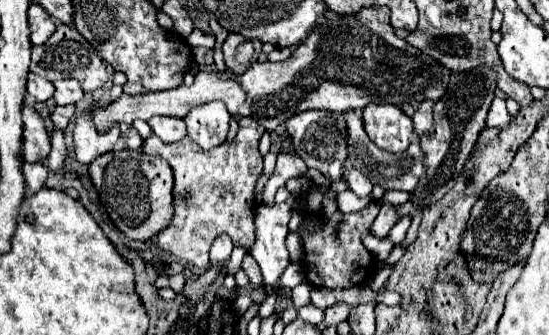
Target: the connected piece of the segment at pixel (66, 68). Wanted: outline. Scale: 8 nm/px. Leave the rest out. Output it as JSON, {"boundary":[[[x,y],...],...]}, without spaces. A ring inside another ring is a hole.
{"boundary":[[[59,24],[55,34],[49,38],[49,42],[41,46],[33,46],[29,72],[43,76],[49,82],[55,82],[61,78],[77,78],[81,82],[83,92],[95,92],[103,88],[107,82],[107,70],[97,50],[93,50],[93,46],[73,26],[67,26],[67,24]]]}

